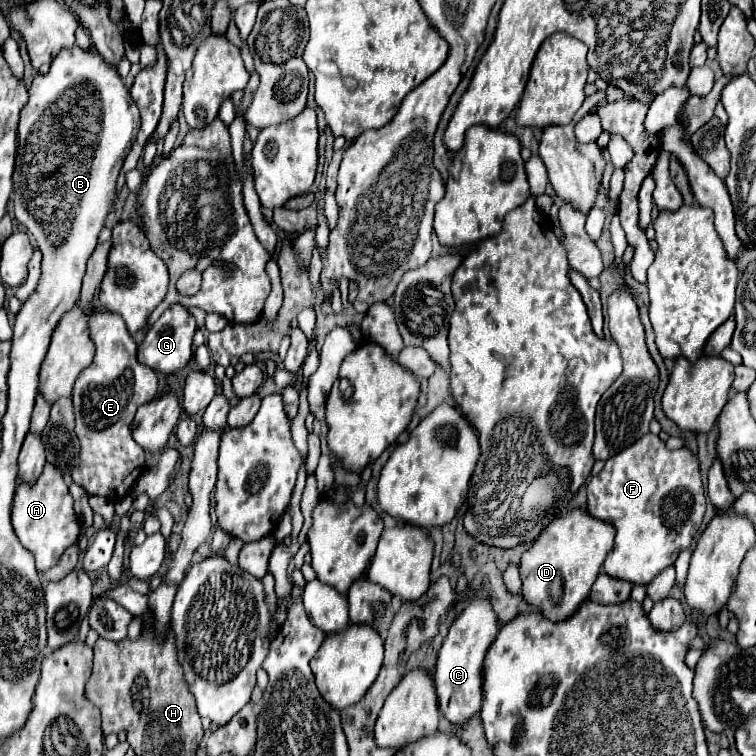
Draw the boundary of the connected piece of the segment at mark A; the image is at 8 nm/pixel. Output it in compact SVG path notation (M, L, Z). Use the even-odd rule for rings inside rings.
M47 464L37 482L17 488L11 510L11 524L21 546L35 556L37 572L53 568L57 564L57 558L61 558L61 554L65 552L65 548L77 542L81 526L73 510L73 498L55 466Z

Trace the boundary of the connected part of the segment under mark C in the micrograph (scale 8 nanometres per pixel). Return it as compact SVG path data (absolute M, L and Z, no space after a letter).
M475 598L463 612L453 620L449 634L443 640L439 658L435 664L435 690L439 698L439 708L445 718L453 724L465 724L469 718L479 714L481 708L481 684L483 684L483 660L499 632L497 614L487 598Z

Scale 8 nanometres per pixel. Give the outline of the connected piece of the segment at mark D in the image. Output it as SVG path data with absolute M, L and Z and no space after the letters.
M573 508L565 514L557 514L539 534L529 550L521 558L521 594L525 600L549 620L565 620L573 610L589 596L593 582L599 576L605 554L613 546L613 526L591 518L585 508Z

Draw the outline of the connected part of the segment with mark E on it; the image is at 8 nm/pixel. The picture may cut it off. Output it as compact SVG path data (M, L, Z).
M97 312L89 318L89 336L95 344L93 364L83 370L73 386L73 412L75 412L75 434L81 444L81 464L73 472L73 480L87 490L89 496L103 496L107 500L123 500L127 492L133 488L135 480L141 476L145 468L145 452L131 438L131 420L137 408L157 392L157 376L147 366L137 362L137 344L129 336L125 322L119 314L113 312Z

